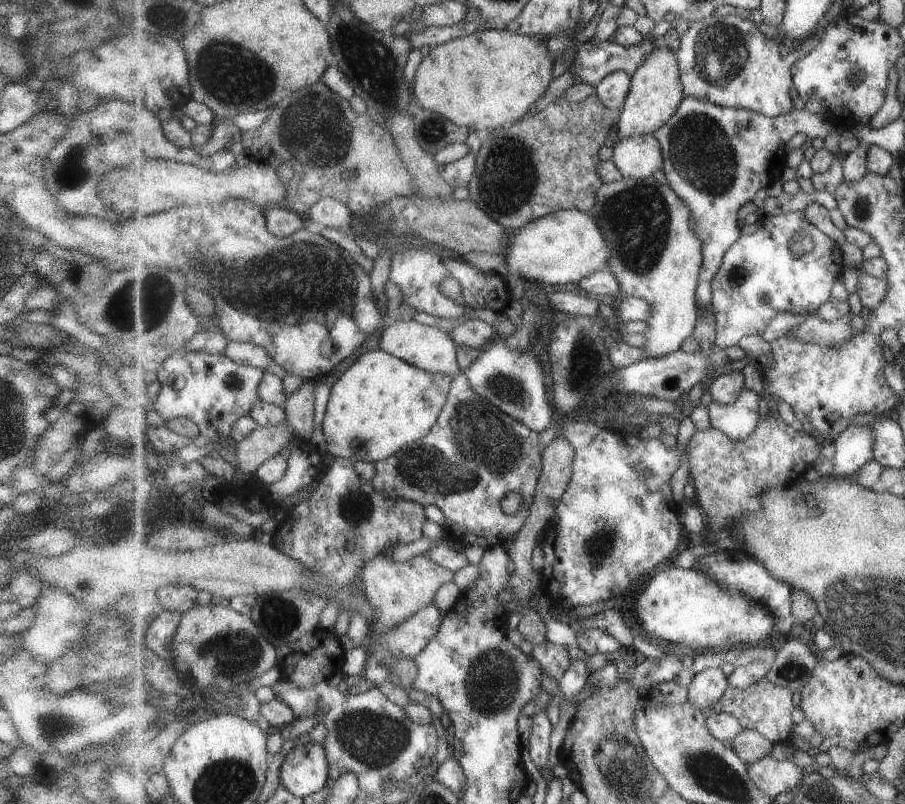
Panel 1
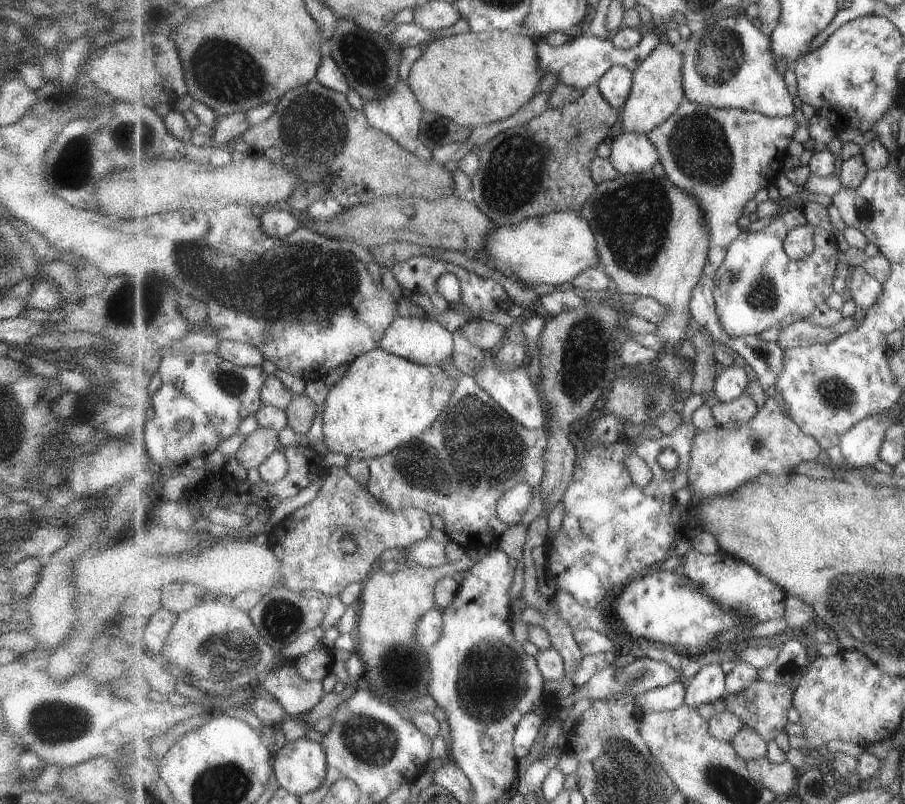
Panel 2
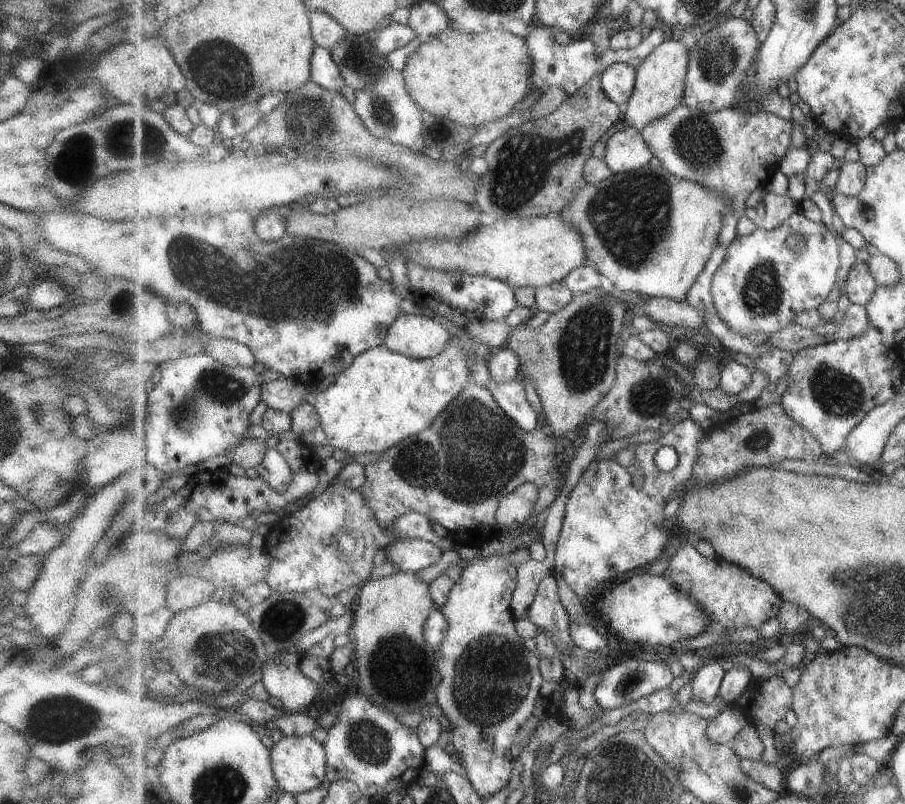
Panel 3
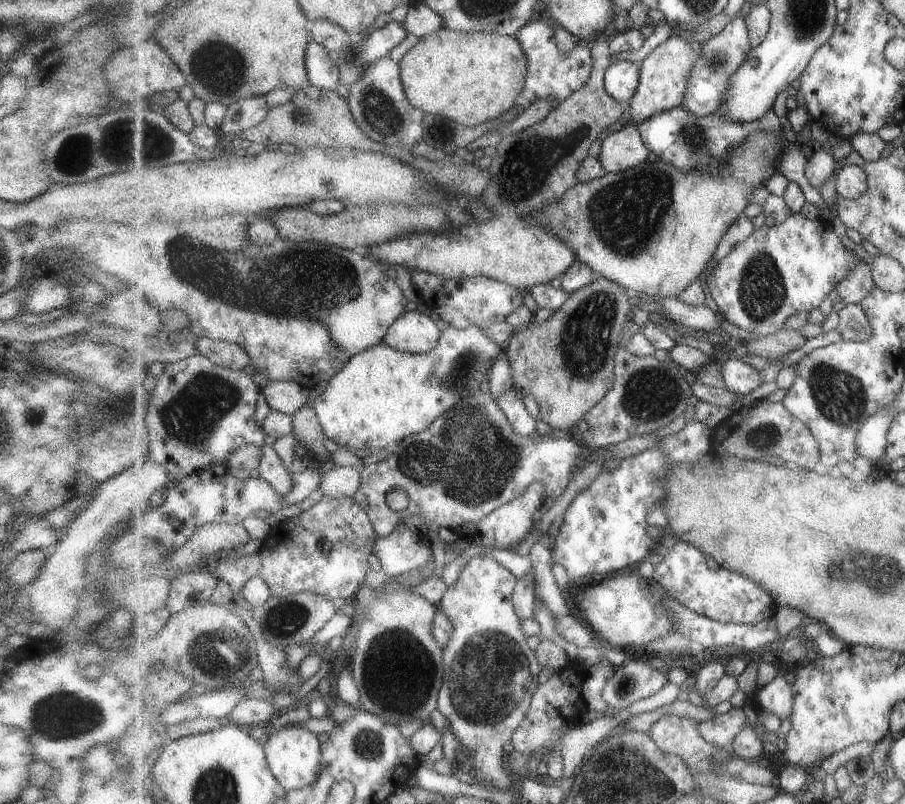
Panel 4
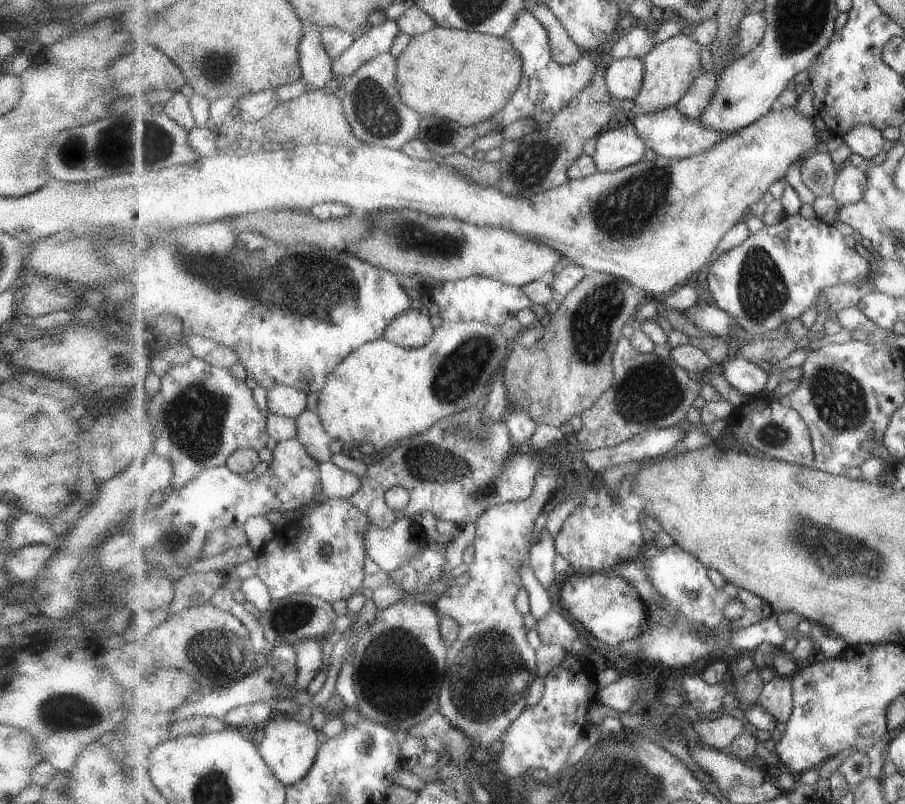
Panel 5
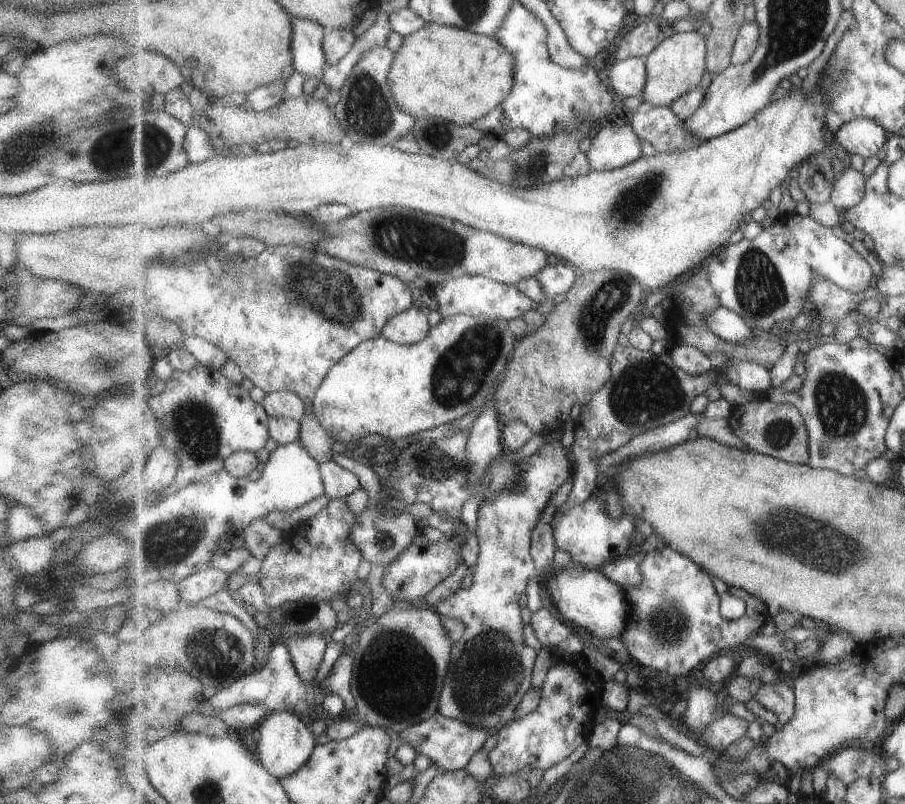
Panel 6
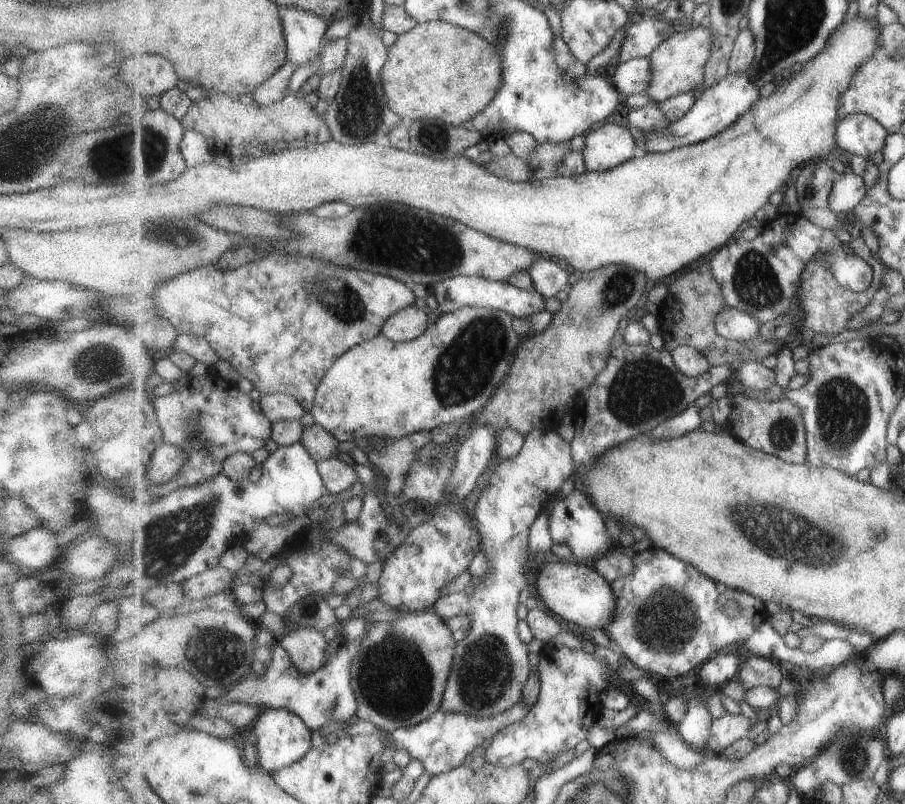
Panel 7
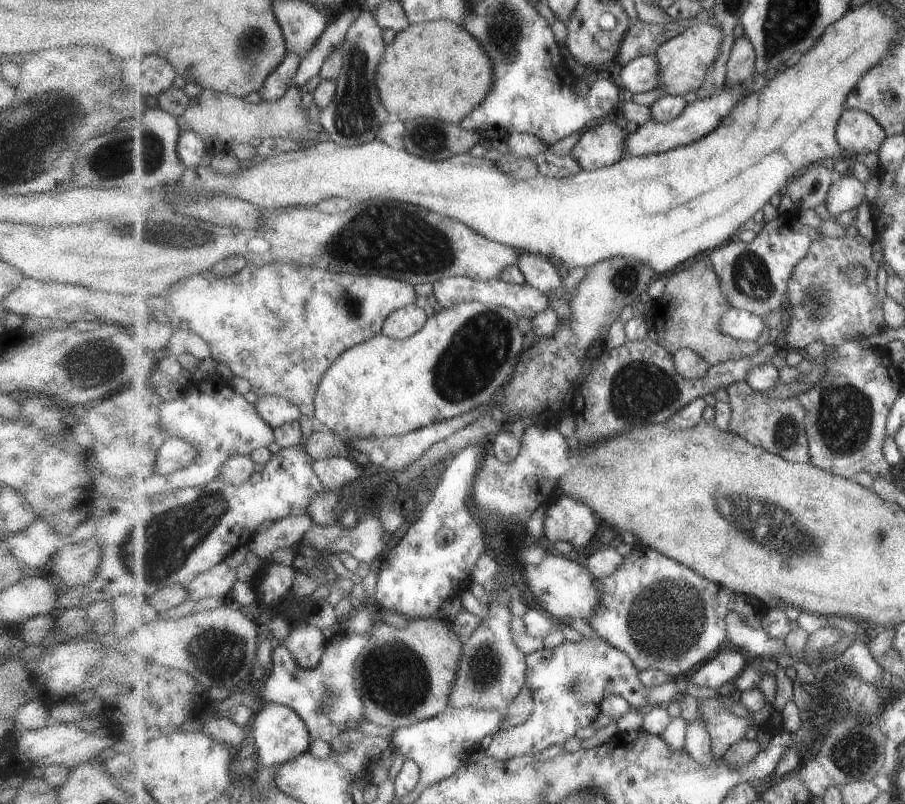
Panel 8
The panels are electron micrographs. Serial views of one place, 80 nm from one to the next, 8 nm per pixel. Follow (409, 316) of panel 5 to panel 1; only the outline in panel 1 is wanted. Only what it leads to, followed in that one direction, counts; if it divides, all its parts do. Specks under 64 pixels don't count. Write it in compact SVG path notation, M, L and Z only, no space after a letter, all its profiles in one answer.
M391 319L382 332L378 348L401 358L411 366L425 370L425 372L453 376L453 378L462 373L459 370L459 364L457 364L457 344L450 334L435 326L419 324L417 320L411 319L408 322L403 322Z

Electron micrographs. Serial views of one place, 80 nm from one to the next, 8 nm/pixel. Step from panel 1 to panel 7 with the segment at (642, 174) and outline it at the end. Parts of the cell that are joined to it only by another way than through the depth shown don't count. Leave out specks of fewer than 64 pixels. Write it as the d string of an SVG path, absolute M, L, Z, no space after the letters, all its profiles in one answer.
M601 123L587 134L582 153L589 171L606 171L631 160L640 150L629 125Z

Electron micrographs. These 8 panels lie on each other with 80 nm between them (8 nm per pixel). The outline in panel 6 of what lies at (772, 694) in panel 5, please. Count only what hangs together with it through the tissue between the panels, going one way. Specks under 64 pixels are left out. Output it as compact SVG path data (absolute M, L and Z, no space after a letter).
M779 681L777 684L765 683L754 700L766 710L775 713L783 725L794 717L796 694L794 688L787 686L785 681Z

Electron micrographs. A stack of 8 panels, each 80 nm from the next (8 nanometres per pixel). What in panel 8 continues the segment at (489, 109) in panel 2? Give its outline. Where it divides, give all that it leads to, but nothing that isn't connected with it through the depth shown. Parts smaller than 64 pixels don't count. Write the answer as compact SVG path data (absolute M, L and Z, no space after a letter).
M449 19L425 21L405 27L386 45L375 78L383 106L403 122L431 116L457 124L489 96L494 84L494 63L459 23Z

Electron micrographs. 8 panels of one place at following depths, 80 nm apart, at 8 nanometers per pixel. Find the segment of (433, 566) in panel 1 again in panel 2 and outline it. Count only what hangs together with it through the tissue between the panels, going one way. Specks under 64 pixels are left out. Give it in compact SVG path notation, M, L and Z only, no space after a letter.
M464 555L458 561L438 567L423 565L400 565L397 571L387 573L377 564L363 580L364 590L361 596L361 620L359 630L354 636L356 648L365 658L365 677L370 683L370 690L383 696L385 701L396 705L400 696L403 708L419 697L429 695L428 680L430 668L425 656L425 648L416 643L416 626L424 614L436 606L435 587L445 577L455 572L466 572L476 561Z

